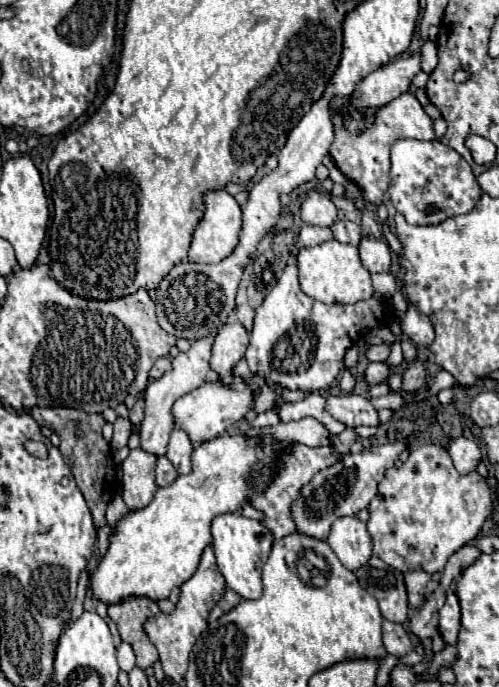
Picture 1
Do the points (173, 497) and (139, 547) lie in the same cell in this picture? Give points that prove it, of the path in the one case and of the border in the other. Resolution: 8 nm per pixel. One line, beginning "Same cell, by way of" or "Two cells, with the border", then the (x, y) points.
Same cell, by way of (164, 527)

